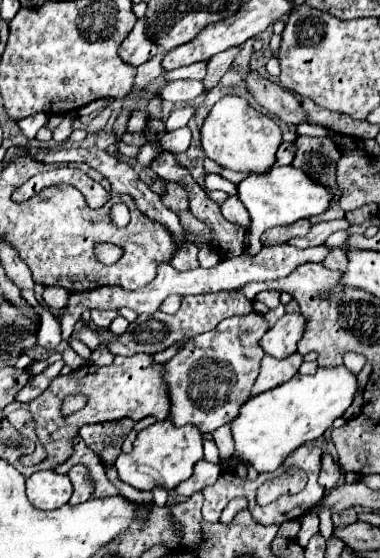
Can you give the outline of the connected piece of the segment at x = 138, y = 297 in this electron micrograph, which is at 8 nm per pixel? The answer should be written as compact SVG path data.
M276 244L276 246L264 246L256 256L250 256L248 252L236 256L236 258L228 258L228 260L220 260L216 266L212 268L194 268L194 270L186 270L186 272L176 272L170 264L162 262L156 266L156 278L138 288L138 290L124 290L118 286L102 286L102 288L94 288L82 294L72 294L70 302L64 310L62 316L58 316L58 322L62 326L62 338L68 340L72 334L72 328L76 324L76 320L82 316L84 310L92 310L92 308L102 308L102 310L116 310L116 308L130 308L136 314L154 314L156 310L160 310L162 302L170 296L170 294L178 294L178 296L188 296L188 294L210 294L210 292L220 292L220 290L234 290L240 288L248 282L254 280L280 280L284 276L288 276L294 268L306 264L306 262L324 262L324 258L328 256L330 248L328 246L316 246L316 248L292 248L288 244Z

